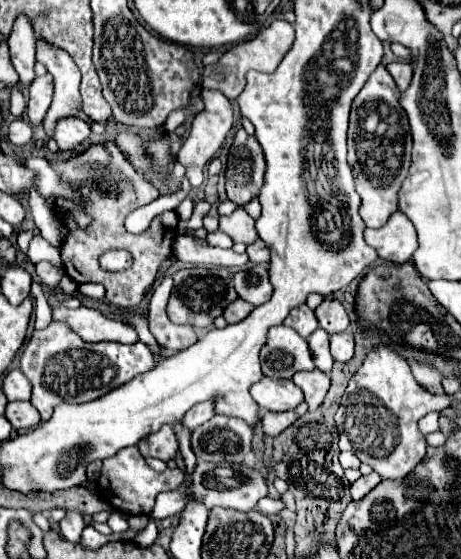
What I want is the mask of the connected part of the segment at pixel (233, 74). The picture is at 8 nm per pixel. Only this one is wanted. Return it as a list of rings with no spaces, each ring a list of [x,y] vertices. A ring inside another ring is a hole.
[[[278,19],[274,21],[270,27],[266,27],[264,31],[260,31],[252,41],[244,41],[244,43],[238,43],[234,45],[232,49],[228,49],[220,59],[218,63],[214,65],[206,65],[204,67],[204,73],[202,73],[202,87],[206,89],[218,89],[222,91],[230,101],[234,101],[240,91],[244,89],[244,75],[250,71],[250,69],[256,69],[256,71],[264,71],[264,73],[274,73],[276,67],[280,65],[280,61],[284,59],[284,55],[290,51],[294,43],[294,27],[284,21],[284,19]]]

